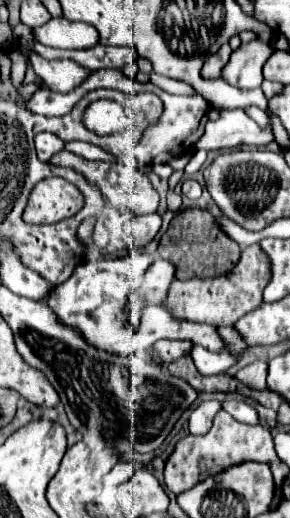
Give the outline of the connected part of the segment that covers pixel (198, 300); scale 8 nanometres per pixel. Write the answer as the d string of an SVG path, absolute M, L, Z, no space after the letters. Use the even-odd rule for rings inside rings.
M250 245L242 249L242 257L236 267L228 275L212 277L212 279L174 279L162 307L174 317L192 323L208 323L212 327L228 327L234 325L242 315L260 307L262 291L270 281L270 263L260 245Z

